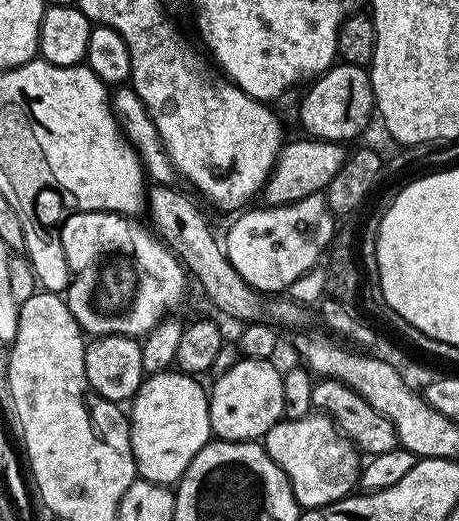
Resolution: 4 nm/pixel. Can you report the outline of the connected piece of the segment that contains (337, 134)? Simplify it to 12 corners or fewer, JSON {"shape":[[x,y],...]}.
{"shape":[[334,64],[301,102],[306,135],[348,143],[374,117],[364,66]]}

